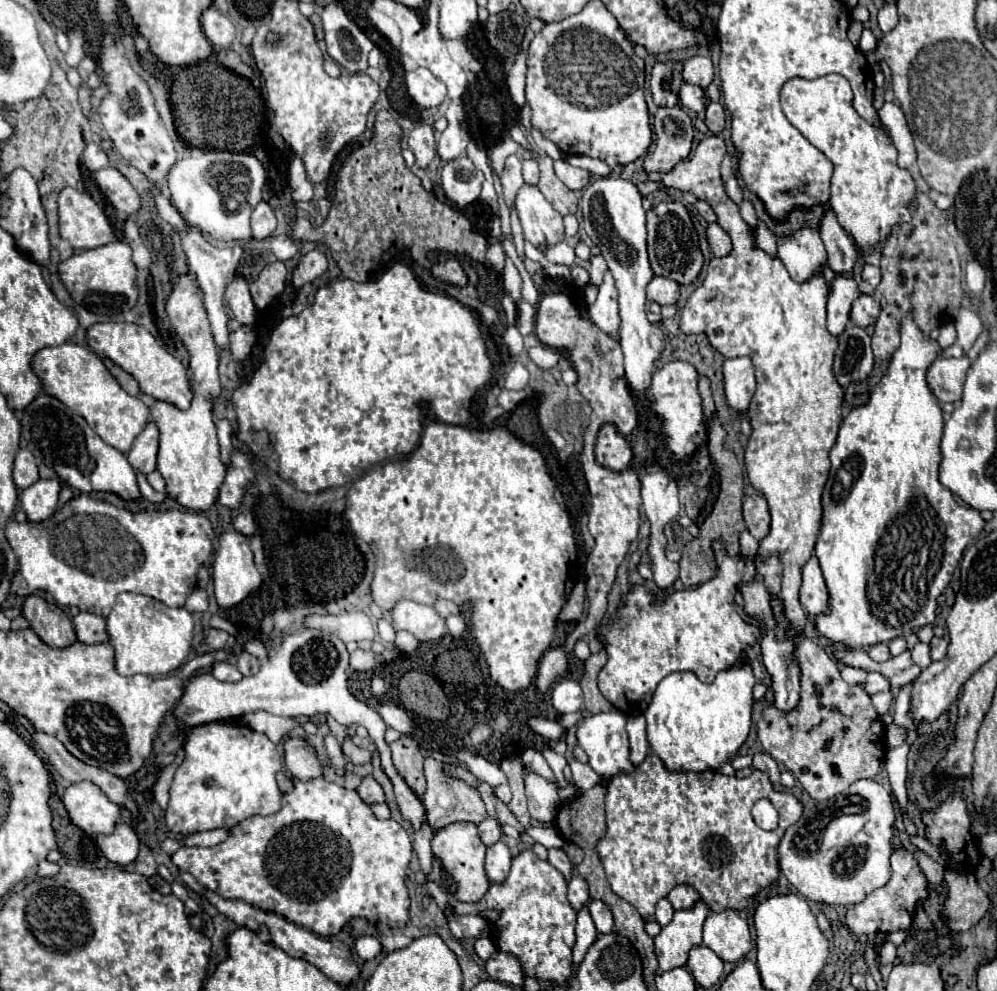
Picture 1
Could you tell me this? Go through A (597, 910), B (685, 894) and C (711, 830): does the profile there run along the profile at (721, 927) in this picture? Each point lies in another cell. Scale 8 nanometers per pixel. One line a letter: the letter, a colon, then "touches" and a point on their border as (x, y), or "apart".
A: apart
B: apart
C: touches (726, 910)

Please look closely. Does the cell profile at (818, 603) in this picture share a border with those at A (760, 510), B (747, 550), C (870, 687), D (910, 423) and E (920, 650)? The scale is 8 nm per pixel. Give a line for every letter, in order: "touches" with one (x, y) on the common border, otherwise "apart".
A: apart
B: apart
C: apart
D: touches (826, 586)
E: apart

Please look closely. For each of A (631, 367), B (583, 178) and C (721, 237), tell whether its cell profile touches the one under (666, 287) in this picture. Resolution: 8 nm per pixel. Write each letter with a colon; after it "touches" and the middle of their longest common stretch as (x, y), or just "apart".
A: touches (646, 288)
B: apart
C: apart

